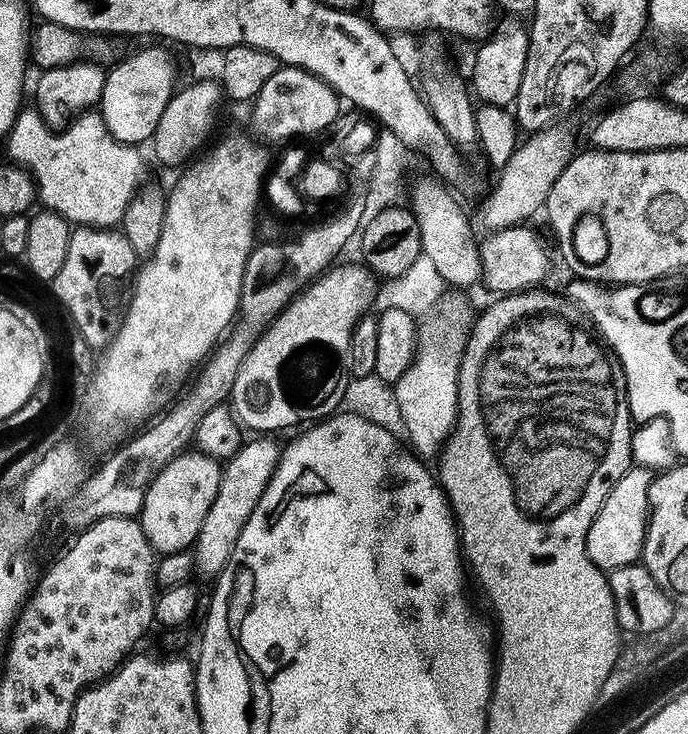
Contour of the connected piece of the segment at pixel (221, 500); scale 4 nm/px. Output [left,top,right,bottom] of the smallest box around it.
[194,438,282,578]

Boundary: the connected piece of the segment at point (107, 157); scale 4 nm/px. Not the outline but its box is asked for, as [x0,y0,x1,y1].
[7,107,146,226]

